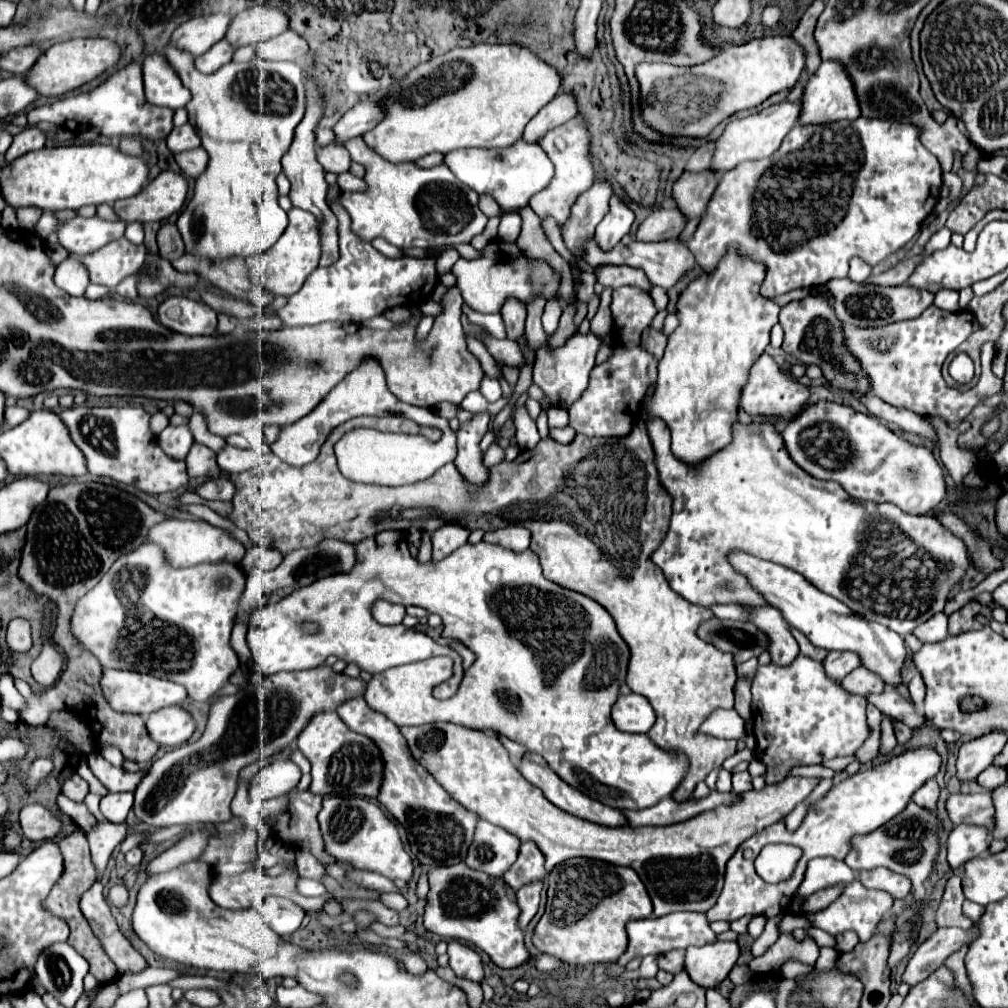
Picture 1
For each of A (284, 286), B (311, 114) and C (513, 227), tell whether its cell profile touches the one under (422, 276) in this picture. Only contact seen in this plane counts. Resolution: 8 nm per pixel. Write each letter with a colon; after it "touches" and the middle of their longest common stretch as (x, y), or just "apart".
A: touches (303, 284)
B: touches (337, 240)
C: apart

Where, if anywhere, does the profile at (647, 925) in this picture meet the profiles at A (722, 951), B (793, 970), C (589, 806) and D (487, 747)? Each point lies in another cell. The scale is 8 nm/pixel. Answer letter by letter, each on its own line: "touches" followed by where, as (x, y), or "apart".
A: touches (702, 945)
B: apart
C: apart
D: touches (679, 911)

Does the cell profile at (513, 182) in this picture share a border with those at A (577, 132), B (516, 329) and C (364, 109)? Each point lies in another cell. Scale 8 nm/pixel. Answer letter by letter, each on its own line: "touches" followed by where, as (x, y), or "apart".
A: touches (552, 175)
B: apart
C: apart

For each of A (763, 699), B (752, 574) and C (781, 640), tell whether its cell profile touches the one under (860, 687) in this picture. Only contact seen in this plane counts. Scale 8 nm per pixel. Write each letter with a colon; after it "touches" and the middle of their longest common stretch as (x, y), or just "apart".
A: touches (850, 692)
B: touches (875, 673)
C: apart

